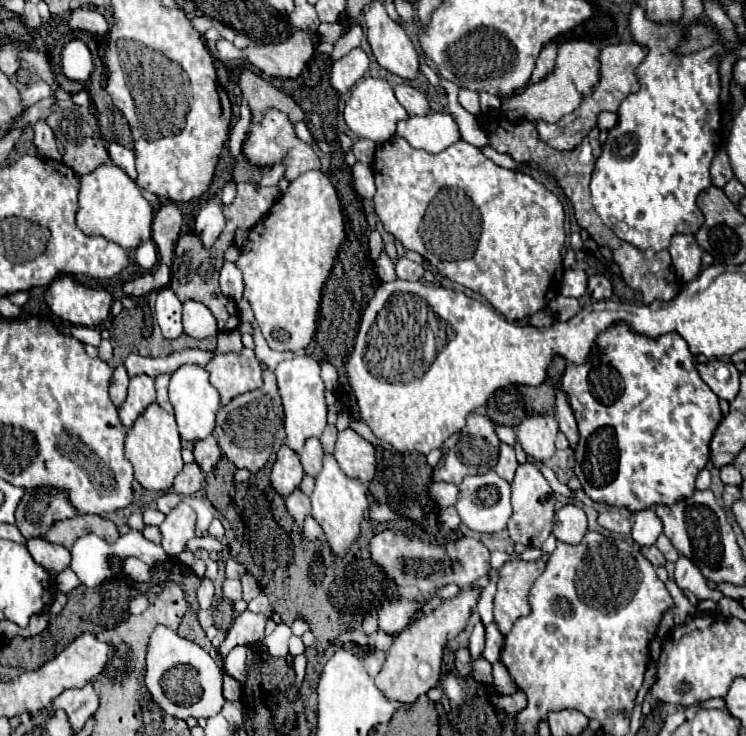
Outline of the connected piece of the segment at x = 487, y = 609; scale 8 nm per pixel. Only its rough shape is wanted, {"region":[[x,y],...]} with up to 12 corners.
{"region":[[498,571],[490,573],[477,604],[485,626],[493,621]]}

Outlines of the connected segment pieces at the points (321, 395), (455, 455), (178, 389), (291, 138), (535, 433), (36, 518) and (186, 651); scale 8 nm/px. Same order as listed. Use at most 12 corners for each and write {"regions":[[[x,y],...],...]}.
{"regions":[[[297,353],[275,369],[285,443],[299,451],[327,425],[321,365]],[[469,413],[443,443],[435,481],[459,485],[493,469],[495,425]],[[181,365],[169,383],[179,435],[201,441],[221,407],[201,365]],[[277,109],[251,121],[243,155],[285,165],[285,179],[319,169],[313,147]],[[531,415],[517,427],[527,455],[547,461],[555,453],[557,419]],[[59,489],[25,491],[15,513],[25,539],[45,537],[75,517]],[[159,625],[147,649],[151,699],[175,719],[225,703],[221,671],[197,643]]]}

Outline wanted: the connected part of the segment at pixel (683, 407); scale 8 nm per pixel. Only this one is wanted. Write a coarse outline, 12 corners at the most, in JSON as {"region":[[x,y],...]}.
{"region":[[611,325],[573,471],[633,513],[695,491],[721,421],[677,333]]}

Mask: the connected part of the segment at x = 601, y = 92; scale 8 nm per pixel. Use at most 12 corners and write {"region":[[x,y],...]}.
{"region":[[607,45],[601,77],[573,113],[535,121],[539,137],[571,151],[595,127],[601,111],[617,111],[639,89],[635,69],[647,49]]}

